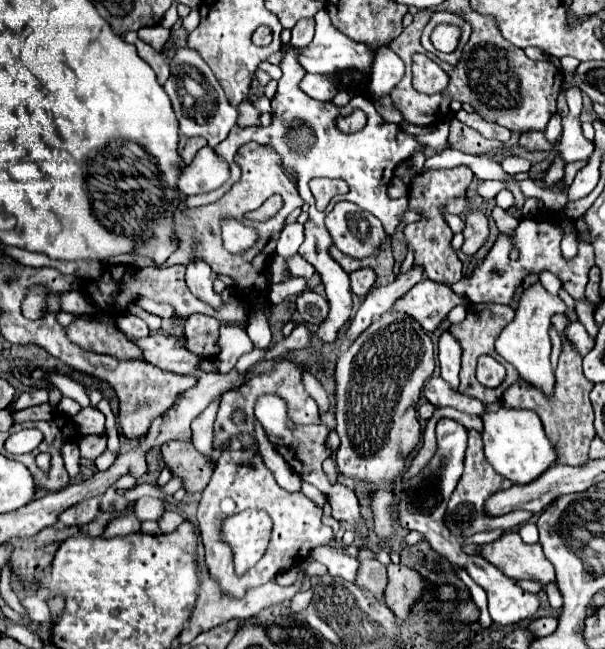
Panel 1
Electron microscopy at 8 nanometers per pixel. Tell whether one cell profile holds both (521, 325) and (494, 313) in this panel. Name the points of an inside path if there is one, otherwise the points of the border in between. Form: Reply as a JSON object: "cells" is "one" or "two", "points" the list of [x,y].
{"cells":"two","points":[[515,310],[514,319],[498,336],[495,349],[500,356],[504,357],[504,360],[507,360],[518,370],[519,378]]}

